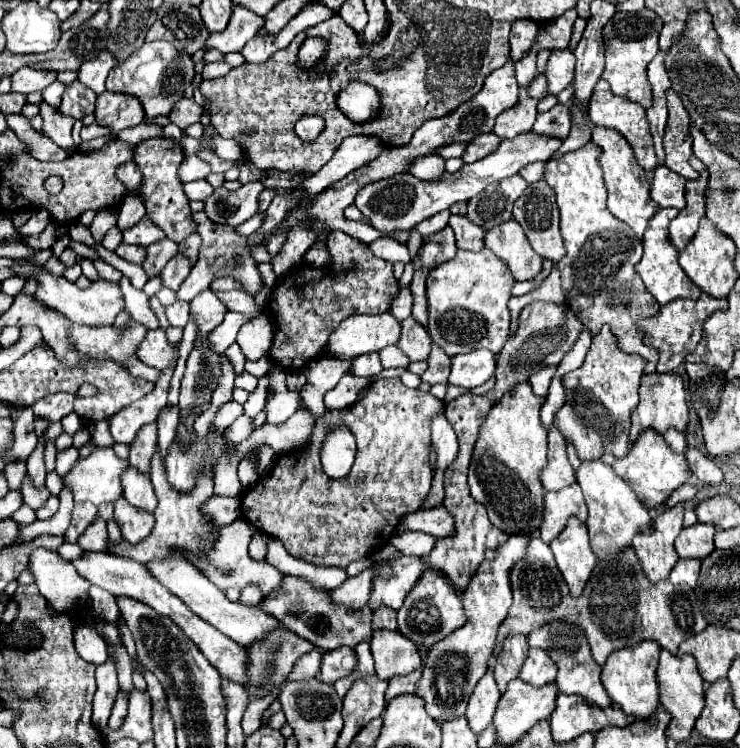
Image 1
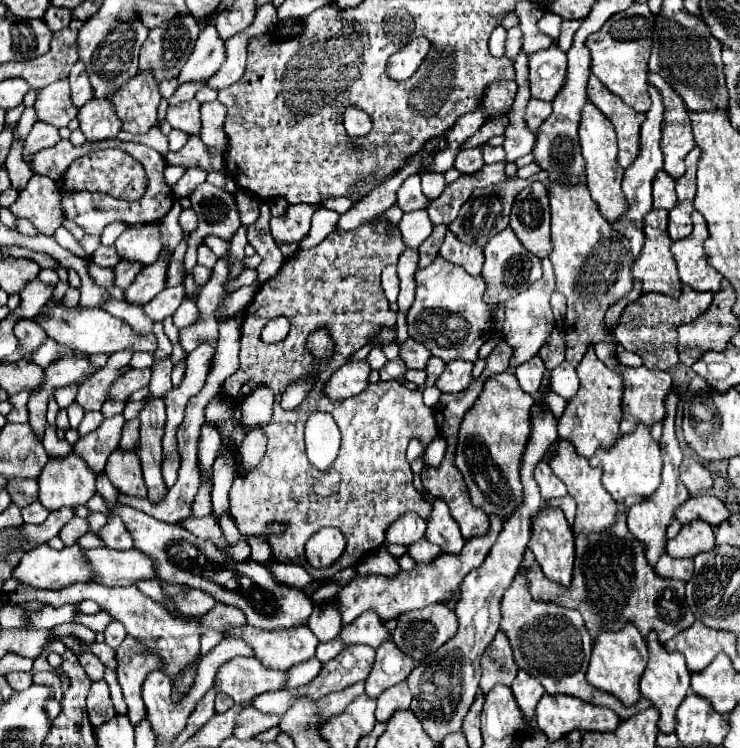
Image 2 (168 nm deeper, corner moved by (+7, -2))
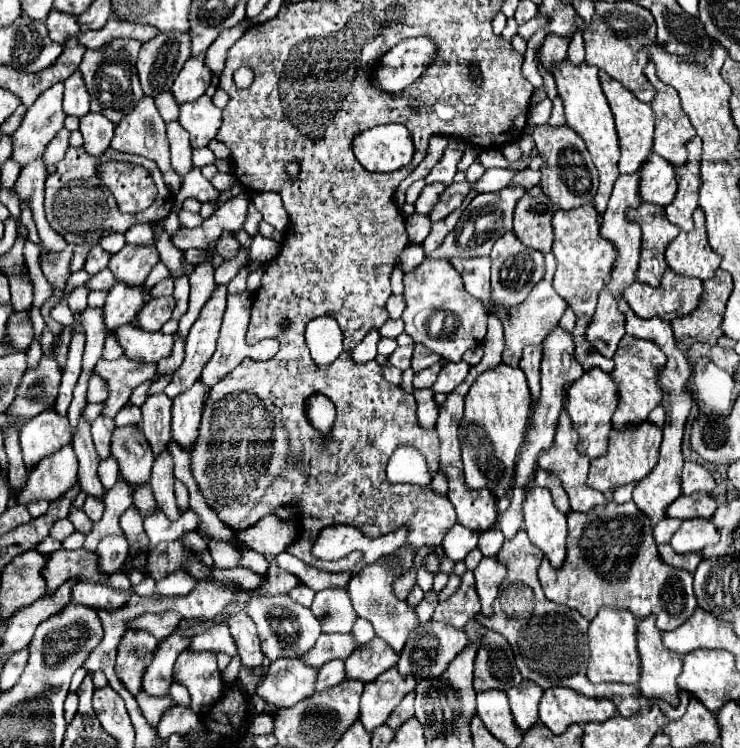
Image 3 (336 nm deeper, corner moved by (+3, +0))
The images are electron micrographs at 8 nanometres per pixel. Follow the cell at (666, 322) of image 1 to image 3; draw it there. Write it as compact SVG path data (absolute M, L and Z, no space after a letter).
M667 268L661 278L661 284L657 288L643 284L643 282L633 282L629 288L623 290L623 296L637 316L643 316L643 318L661 316L663 320L671 322L677 316L685 316L685 314L693 312L693 308L697 308L697 304L701 300L701 292L703 292L703 282L699 278L681 276L681 274L675 274L671 268Z

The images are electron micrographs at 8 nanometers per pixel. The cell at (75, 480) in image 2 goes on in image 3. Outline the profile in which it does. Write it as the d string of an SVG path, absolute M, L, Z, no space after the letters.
M73 446L43 458L37 466L27 468L27 482L15 490L15 502L27 506L35 500L57 500L77 482L77 458Z

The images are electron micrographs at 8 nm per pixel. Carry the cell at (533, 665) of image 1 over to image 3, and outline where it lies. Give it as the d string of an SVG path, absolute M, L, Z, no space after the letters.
M523 680L519 686L515 686L507 692L515 726L521 732L529 730L539 720L537 706L539 706L541 696L543 696L543 688L529 680Z

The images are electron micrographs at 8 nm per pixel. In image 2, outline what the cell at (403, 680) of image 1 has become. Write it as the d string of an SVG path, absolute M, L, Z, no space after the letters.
M399 682L397 686L391 686L389 690L385 690L381 694L381 698L377 698L377 708L375 708L375 718L379 722L387 722L389 716L397 710L397 708L409 708L411 704L411 694L407 688L407 682Z

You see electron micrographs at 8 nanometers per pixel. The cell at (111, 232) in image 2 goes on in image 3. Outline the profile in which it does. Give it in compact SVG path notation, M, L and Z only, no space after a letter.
M113 234L113 236L105 236L105 240L101 240L101 248L107 254L115 254L125 246L125 236L121 234Z

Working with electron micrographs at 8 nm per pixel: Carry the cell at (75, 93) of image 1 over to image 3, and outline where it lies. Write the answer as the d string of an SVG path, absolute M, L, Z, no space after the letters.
M63 82L53 84L45 90L35 104L25 112L19 128L13 132L13 162L27 166L33 160L39 160L47 144L63 128L65 112L61 108L63 100Z

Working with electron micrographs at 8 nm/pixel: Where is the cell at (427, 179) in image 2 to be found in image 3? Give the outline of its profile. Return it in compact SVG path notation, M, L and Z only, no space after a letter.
M433 184L433 186L425 186L421 196L417 198L417 204L415 204L415 212L417 214L431 214L433 206L437 204L441 192L445 190L445 184Z

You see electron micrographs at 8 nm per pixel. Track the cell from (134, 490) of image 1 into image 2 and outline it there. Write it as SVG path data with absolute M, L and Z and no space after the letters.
M119 448L113 450L105 466L105 476L121 494L147 498L147 488L143 482L141 462L137 458L137 452L123 452Z

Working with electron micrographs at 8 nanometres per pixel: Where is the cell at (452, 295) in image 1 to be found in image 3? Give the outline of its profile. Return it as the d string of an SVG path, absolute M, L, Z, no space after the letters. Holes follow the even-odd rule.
M425 258L415 270L405 274L403 278L405 290L405 310L401 320L405 322L405 332L415 340L425 344L429 350L441 354L449 362L461 360L463 352L475 348L483 342L487 332L487 312L479 300L473 300L461 284L461 276L451 266L449 260L429 260ZM433 314L443 314L443 326L437 336L429 332L429 320Z

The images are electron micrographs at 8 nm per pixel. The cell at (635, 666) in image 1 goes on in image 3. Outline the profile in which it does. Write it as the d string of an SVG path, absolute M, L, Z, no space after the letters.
M603 606L597 616L589 624L589 662L587 662L587 678L593 684L599 682L623 682L635 684L641 668L641 660L637 660L637 636L635 636L637 622L633 614L625 608Z

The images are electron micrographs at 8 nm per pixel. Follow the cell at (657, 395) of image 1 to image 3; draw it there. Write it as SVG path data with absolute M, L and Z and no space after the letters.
M625 336L619 342L619 348L615 352L615 368L611 370L611 378L617 384L619 394L619 404L611 420L615 430L641 424L661 402L661 392L657 392L657 364L665 364L665 358L661 356L659 348L653 348L653 344L645 340L633 340L633 336Z

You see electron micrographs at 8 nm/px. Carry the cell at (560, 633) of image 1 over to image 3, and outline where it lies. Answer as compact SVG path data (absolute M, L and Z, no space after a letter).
M519 528L515 538L503 542L501 550L497 552L497 560L507 566L507 576L499 584L499 594L493 604L493 616L487 618L483 614L477 614L475 620L485 628L505 636L515 652L515 662L523 678L533 680L545 690L565 686L589 698L613 700L615 694L621 696L621 690L629 690L631 696L631 688L625 684L591 684L587 680L583 670L583 648L587 648L589 622L577 610L545 598L537 580L537 568L543 560L543 552L535 544L531 544L523 528Z

